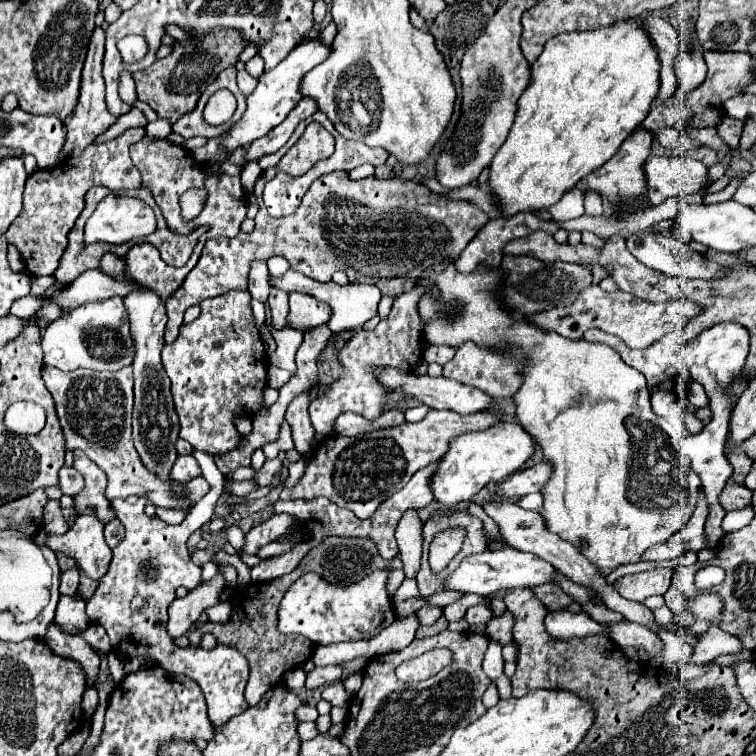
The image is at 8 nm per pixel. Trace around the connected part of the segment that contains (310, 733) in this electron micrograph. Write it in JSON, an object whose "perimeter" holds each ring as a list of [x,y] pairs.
{"perimeter":[[[300,722],[297,732],[302,741],[313,739],[319,734],[315,722]]]}

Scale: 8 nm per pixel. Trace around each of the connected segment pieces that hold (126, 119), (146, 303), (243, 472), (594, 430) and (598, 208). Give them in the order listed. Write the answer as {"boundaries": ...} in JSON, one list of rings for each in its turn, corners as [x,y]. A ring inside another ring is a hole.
{"boundaries":[[[[131,109],[129,113],[121,115],[113,127],[109,127],[103,135],[99,135],[95,139],[95,143],[107,141],[107,139],[115,139],[123,129],[129,129],[129,127],[145,127],[145,125],[147,125],[147,117],[139,109]]],[[[137,291],[125,297],[125,305],[131,319],[131,335],[135,341],[135,359],[133,359],[133,373],[135,373],[135,407],[133,407],[133,439],[135,449],[143,465],[149,471],[155,471],[159,477],[169,479],[171,465],[177,459],[175,441],[179,437],[179,419],[173,407],[171,383],[167,373],[161,365],[161,349],[163,349],[163,331],[167,323],[165,303],[159,295],[151,291]]],[[[240,467],[234,471],[225,475],[226,478],[230,478],[233,481],[250,480],[253,478],[256,470],[252,467]]],[[[447,263],[447,269],[443,273],[427,273],[425,279],[419,281],[419,285],[433,281],[439,285],[441,297],[433,299],[427,295],[419,303],[419,313],[427,325],[423,333],[427,343],[459,347],[471,339],[479,345],[499,347],[509,353],[511,347],[515,347],[517,357],[527,359],[527,371],[523,371],[525,381],[515,393],[513,401],[517,405],[517,417],[521,425],[537,439],[545,461],[549,461],[553,469],[551,479],[543,485],[543,507],[539,511],[551,533],[579,547],[581,555],[595,563],[601,575],[609,575],[619,565],[637,563],[651,545],[665,541],[669,535],[687,525],[695,511],[701,483],[691,467],[681,469],[681,477],[679,473],[675,477],[673,469],[663,477],[649,475],[651,467],[657,461],[657,449],[665,445],[665,441],[671,441],[671,427],[663,417],[659,419],[651,411],[649,389],[645,377],[639,371],[629,367],[607,345],[587,343],[583,339],[565,339],[553,331],[545,333],[533,325],[527,325],[527,321],[523,323],[521,313],[515,313],[513,317],[513,313],[505,311],[499,299],[495,299],[495,287],[503,283],[503,271],[499,269],[479,269],[471,275],[463,275],[455,271],[453,263]],[[637,475],[641,475],[643,483],[659,483],[663,487],[663,493],[649,497],[645,491],[641,491]]],[[[585,191],[585,213],[587,215],[601,215],[603,213],[603,205],[601,205],[601,197],[593,191]]]]}

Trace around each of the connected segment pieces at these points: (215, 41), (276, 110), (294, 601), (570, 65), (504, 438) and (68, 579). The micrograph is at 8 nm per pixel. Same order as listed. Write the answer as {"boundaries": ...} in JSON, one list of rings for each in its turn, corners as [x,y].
{"boundaries":[[[[225,27],[209,31],[209,35],[199,35],[197,31],[187,31],[187,35],[189,35],[187,41],[175,41],[171,45],[171,53],[165,59],[155,61],[151,67],[133,73],[137,99],[153,107],[159,119],[167,119],[171,125],[185,113],[195,109],[207,85],[217,79],[219,71],[235,65],[239,53],[247,45],[239,31]]],[[[313,39],[309,43],[299,43],[275,69],[265,71],[259,77],[259,83],[255,87],[255,91],[247,97],[247,109],[243,113],[243,117],[233,123],[229,127],[229,131],[223,135],[221,139],[221,149],[229,155],[233,153],[237,147],[247,147],[251,145],[255,139],[261,139],[263,135],[267,135],[273,127],[277,127],[287,115],[289,111],[301,101],[301,93],[299,93],[299,81],[303,79],[305,73],[309,73],[315,65],[323,63],[329,55],[329,47],[323,45],[319,39]]],[[[375,571],[363,581],[349,587],[329,585],[315,573],[303,575],[289,587],[279,603],[279,631],[285,635],[299,633],[311,639],[315,645],[375,637],[381,629],[389,627],[395,621],[393,603],[385,589],[387,575],[389,571]]],[[[617,21],[609,27],[597,29],[597,31],[579,31],[579,33],[561,33],[553,39],[549,39],[543,47],[543,53],[539,55],[539,59],[533,63],[533,81],[527,87],[527,91],[521,95],[519,99],[519,109],[517,109],[517,117],[515,123],[507,135],[507,141],[499,147],[497,155],[493,157],[491,165],[489,165],[489,187],[493,191],[493,199],[499,205],[499,215],[501,217],[511,217],[517,213],[525,213],[525,211],[545,211],[551,205],[555,205],[569,189],[573,189],[577,185],[577,181],[581,181],[583,177],[587,177],[589,173],[593,173],[595,169],[599,169],[605,161],[609,161],[619,145],[635,131],[635,127],[639,127],[643,123],[643,119],[647,117],[653,99],[657,97],[659,91],[659,61],[657,61],[657,51],[651,45],[651,41],[647,39],[647,33],[633,21]]],[[[495,423],[487,431],[463,433],[449,443],[447,453],[439,459],[431,477],[433,499],[445,507],[455,507],[461,501],[469,501],[485,485],[503,481],[507,475],[519,471],[535,451],[535,439],[517,423]]],[[[73,567],[61,575],[59,592],[62,595],[73,596],[79,587],[79,569]]]]}

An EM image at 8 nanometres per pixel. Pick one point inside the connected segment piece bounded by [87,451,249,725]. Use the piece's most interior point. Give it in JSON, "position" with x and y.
{"position":[132,607]}

